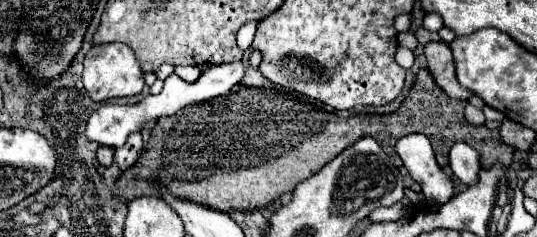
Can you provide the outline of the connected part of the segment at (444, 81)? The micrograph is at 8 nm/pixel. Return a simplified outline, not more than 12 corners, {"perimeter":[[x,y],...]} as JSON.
{"perimeter":[[428,42],[424,54],[436,84],[450,96],[468,100],[470,90],[456,80],[452,50]]}

